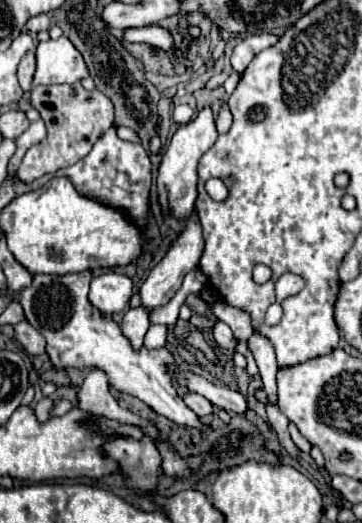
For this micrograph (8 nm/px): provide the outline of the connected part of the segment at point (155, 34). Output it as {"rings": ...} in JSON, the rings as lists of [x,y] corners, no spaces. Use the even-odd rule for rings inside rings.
{"rings":[[[143,26],[143,28],[127,28],[123,30],[123,42],[145,42],[159,46],[161,50],[169,50],[173,46],[173,32],[163,26]]]}

